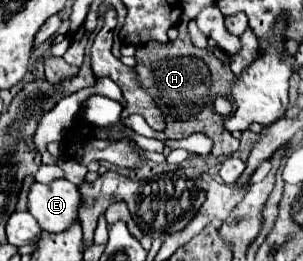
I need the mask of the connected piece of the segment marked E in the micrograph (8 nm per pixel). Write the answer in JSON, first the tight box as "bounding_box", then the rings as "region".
{"bounding_box":[28,179,82,233],"region":[[[58,179],[50,185],[34,183],[28,193],[28,211],[46,233],[62,233],[78,221],[78,203],[82,203],[80,189]]]}

